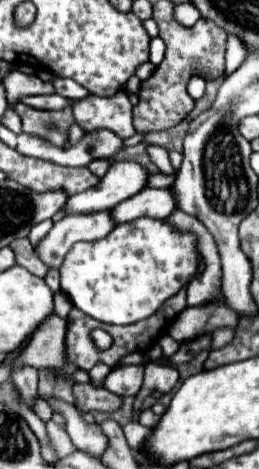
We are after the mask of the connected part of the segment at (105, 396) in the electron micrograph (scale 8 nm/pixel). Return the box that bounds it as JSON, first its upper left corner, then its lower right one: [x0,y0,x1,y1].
[74,383,122,413]

